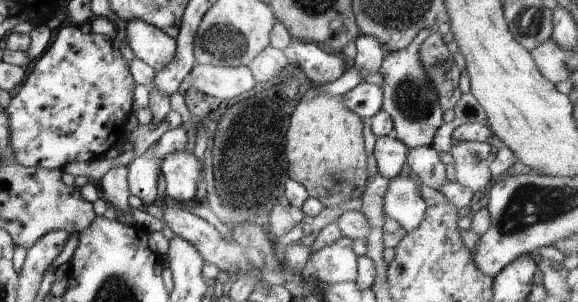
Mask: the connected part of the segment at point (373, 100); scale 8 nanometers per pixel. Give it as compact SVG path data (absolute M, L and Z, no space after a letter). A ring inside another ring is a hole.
M362 81L342 97L345 99L345 106L362 119L371 118L382 110L383 91L376 84Z

